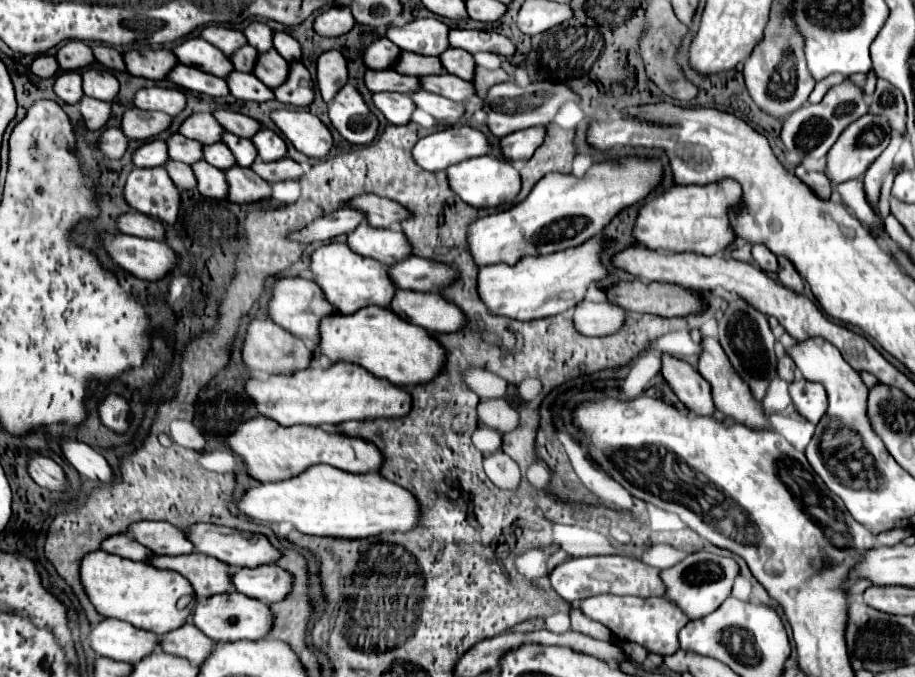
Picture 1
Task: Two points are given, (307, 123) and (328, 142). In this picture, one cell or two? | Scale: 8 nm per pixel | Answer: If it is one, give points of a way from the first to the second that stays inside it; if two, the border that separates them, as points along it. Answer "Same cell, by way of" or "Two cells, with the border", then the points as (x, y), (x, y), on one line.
Same cell, by way of (329, 140)

